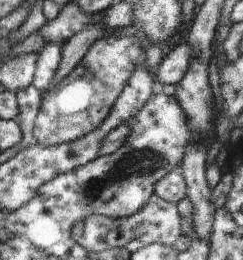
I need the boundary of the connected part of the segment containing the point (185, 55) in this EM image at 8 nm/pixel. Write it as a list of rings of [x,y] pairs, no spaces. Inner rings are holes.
[[[188,43],[175,45],[164,56],[154,76],[162,85],[178,85],[192,61],[192,47]]]

